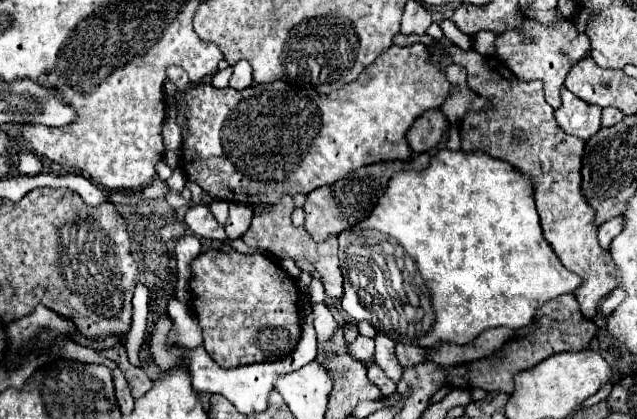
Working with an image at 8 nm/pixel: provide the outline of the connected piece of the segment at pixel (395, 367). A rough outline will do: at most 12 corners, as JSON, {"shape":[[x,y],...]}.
{"shape":[[375,336],[375,364],[399,382],[403,366],[395,356],[395,342]]}

